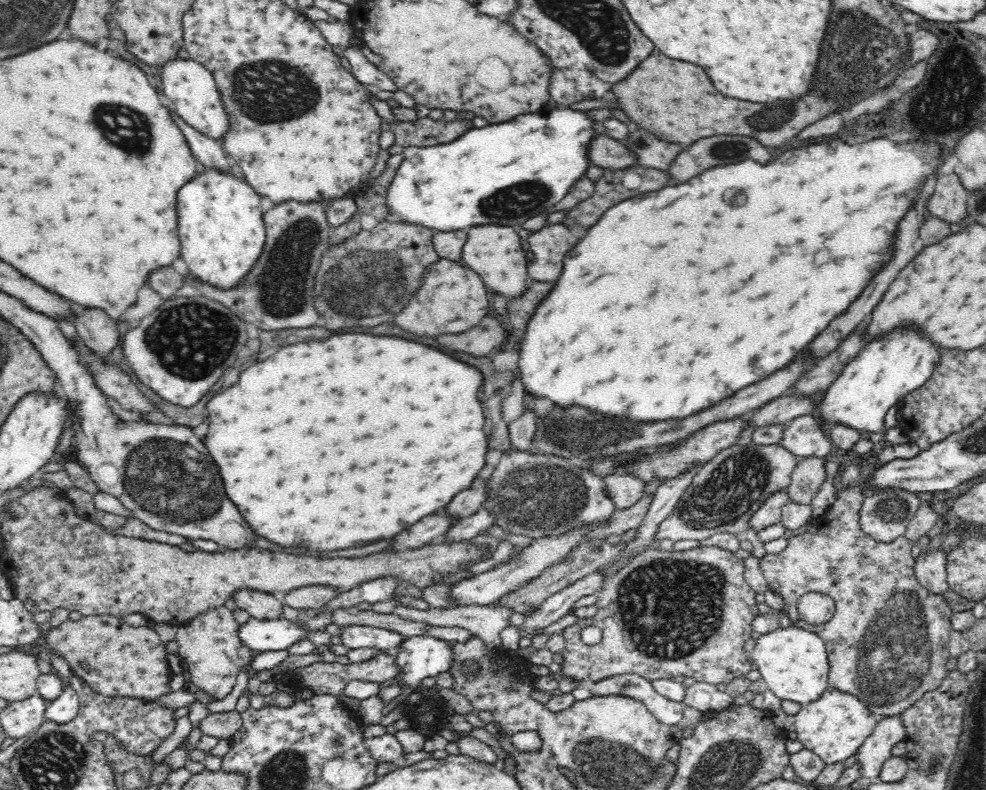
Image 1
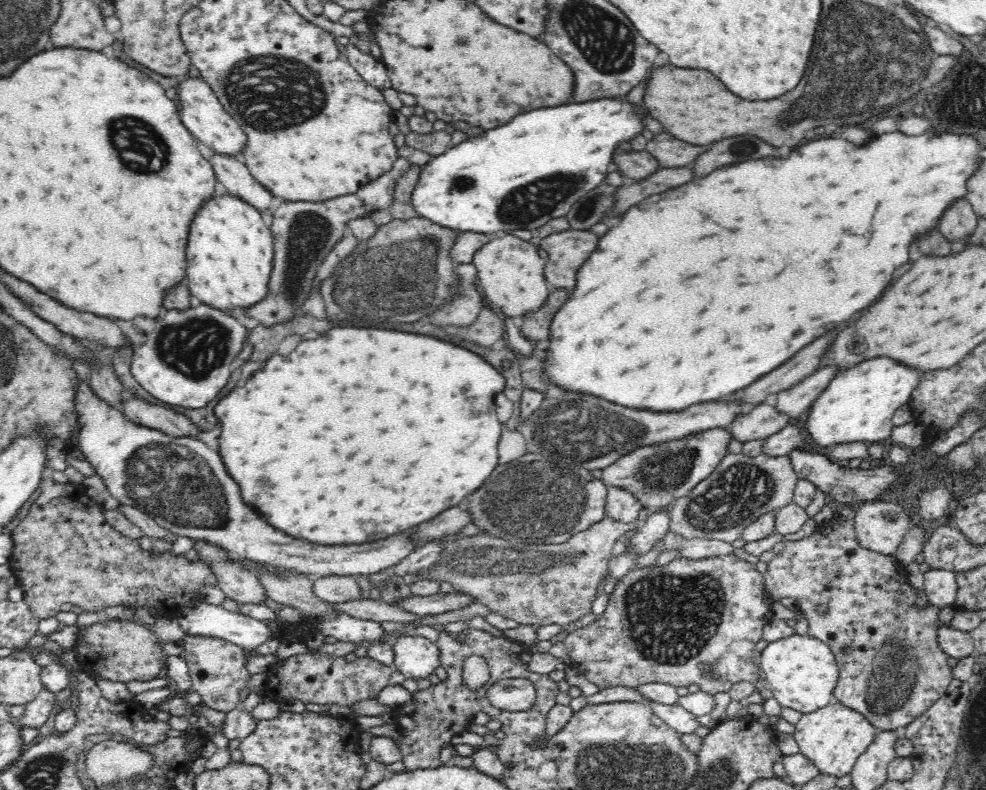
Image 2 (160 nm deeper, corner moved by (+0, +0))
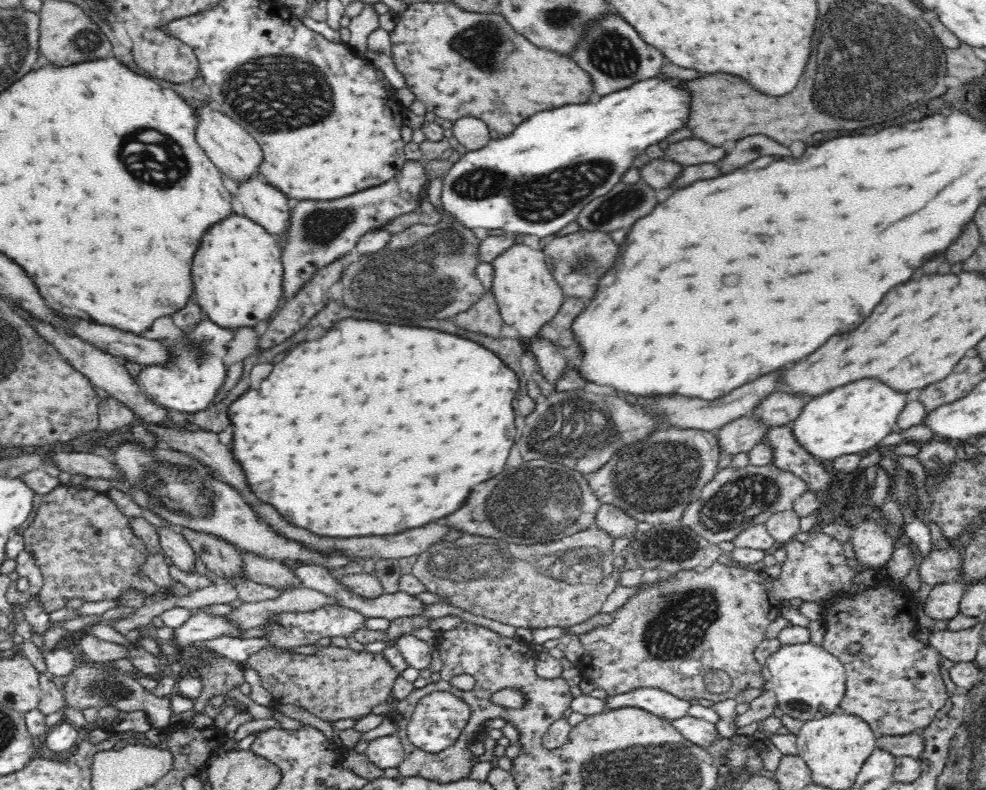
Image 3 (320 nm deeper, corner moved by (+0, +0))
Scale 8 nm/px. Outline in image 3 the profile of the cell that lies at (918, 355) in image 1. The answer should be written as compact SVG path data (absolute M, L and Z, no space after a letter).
M858 380L808 399L798 419L789 427L798 445L816 461L832 462L841 456L868 451L897 430L898 417L906 406L906 395L878 380Z

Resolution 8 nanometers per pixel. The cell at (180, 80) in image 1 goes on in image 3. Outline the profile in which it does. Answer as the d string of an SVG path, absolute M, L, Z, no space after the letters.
M202 104L196 109L199 123L197 126L196 138L198 144L206 150L209 159L228 178L236 181L238 186L243 185L248 179L257 177L259 168L264 161L262 148L258 141L242 125L224 113L212 111L208 104Z

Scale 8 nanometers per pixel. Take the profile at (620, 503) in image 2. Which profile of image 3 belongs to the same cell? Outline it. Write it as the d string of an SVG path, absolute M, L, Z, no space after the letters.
M601 504L594 516L593 524L595 528L608 533L613 540L624 538L630 542L635 538L636 519L632 519L614 505Z

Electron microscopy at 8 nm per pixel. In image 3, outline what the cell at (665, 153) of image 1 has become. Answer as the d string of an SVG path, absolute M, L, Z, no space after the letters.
M682 140L670 144L665 150L667 158L684 166L696 166L704 162L718 162L726 156L724 148L710 146L704 140Z

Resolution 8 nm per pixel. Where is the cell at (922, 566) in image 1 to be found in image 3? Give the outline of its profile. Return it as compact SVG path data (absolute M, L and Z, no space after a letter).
M953 581L932 587L923 611L936 621L949 621L959 613L959 604L965 594L966 586Z

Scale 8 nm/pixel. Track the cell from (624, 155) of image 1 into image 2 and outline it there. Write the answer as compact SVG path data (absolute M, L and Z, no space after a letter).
M633 150L613 156L613 167L637 181L643 181L661 169L662 166L656 162L657 160L647 150L642 152Z

